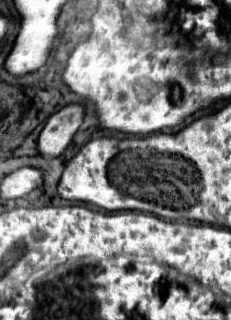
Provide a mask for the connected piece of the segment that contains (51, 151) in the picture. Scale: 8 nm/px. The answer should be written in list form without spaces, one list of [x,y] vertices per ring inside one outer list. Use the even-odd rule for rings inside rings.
[[[67,104],[65,108],[49,116],[37,138],[37,152],[43,158],[59,158],[71,144],[75,132],[83,122],[83,116],[85,108],[81,104]]]

